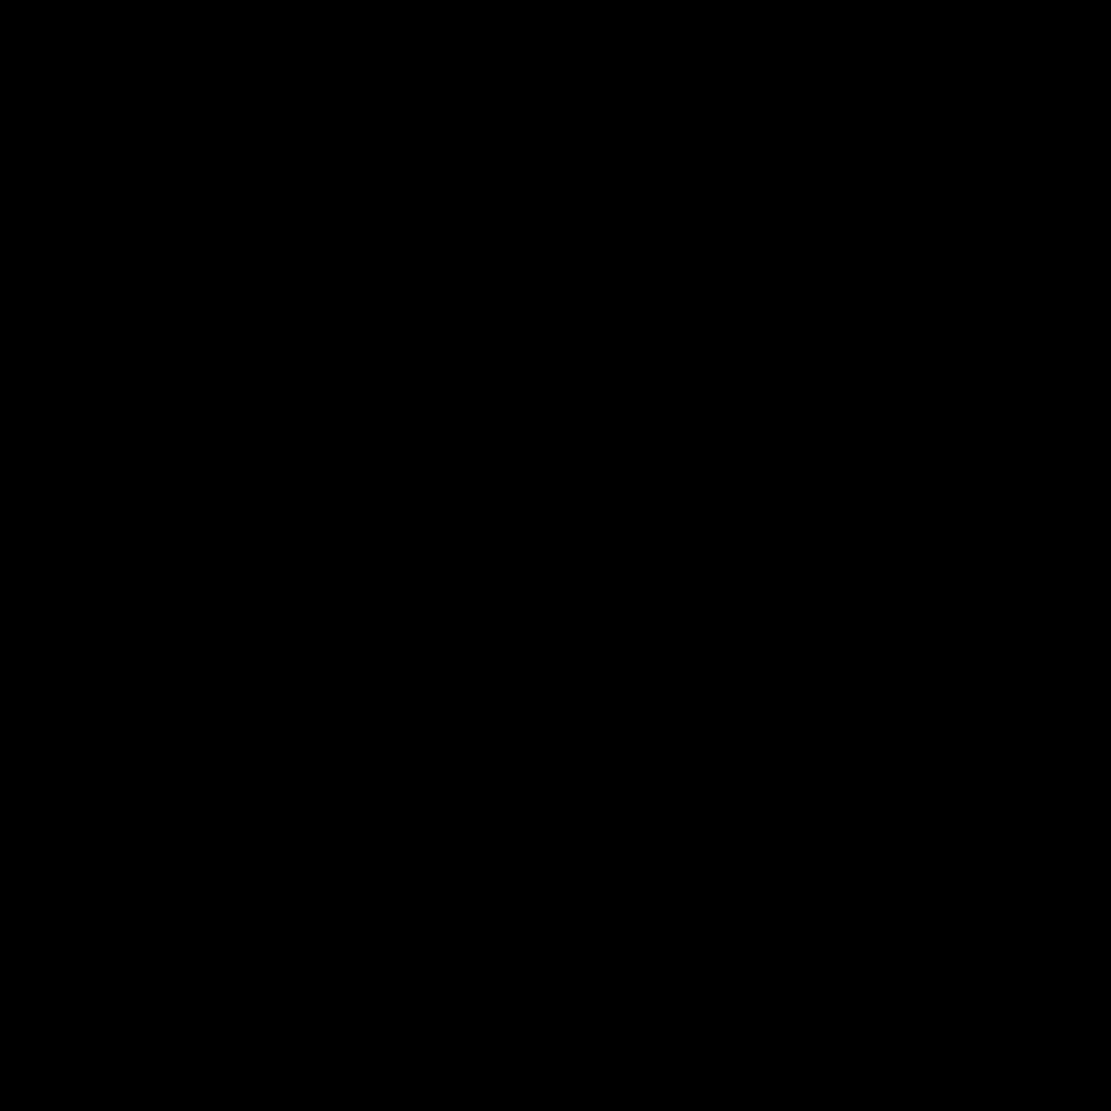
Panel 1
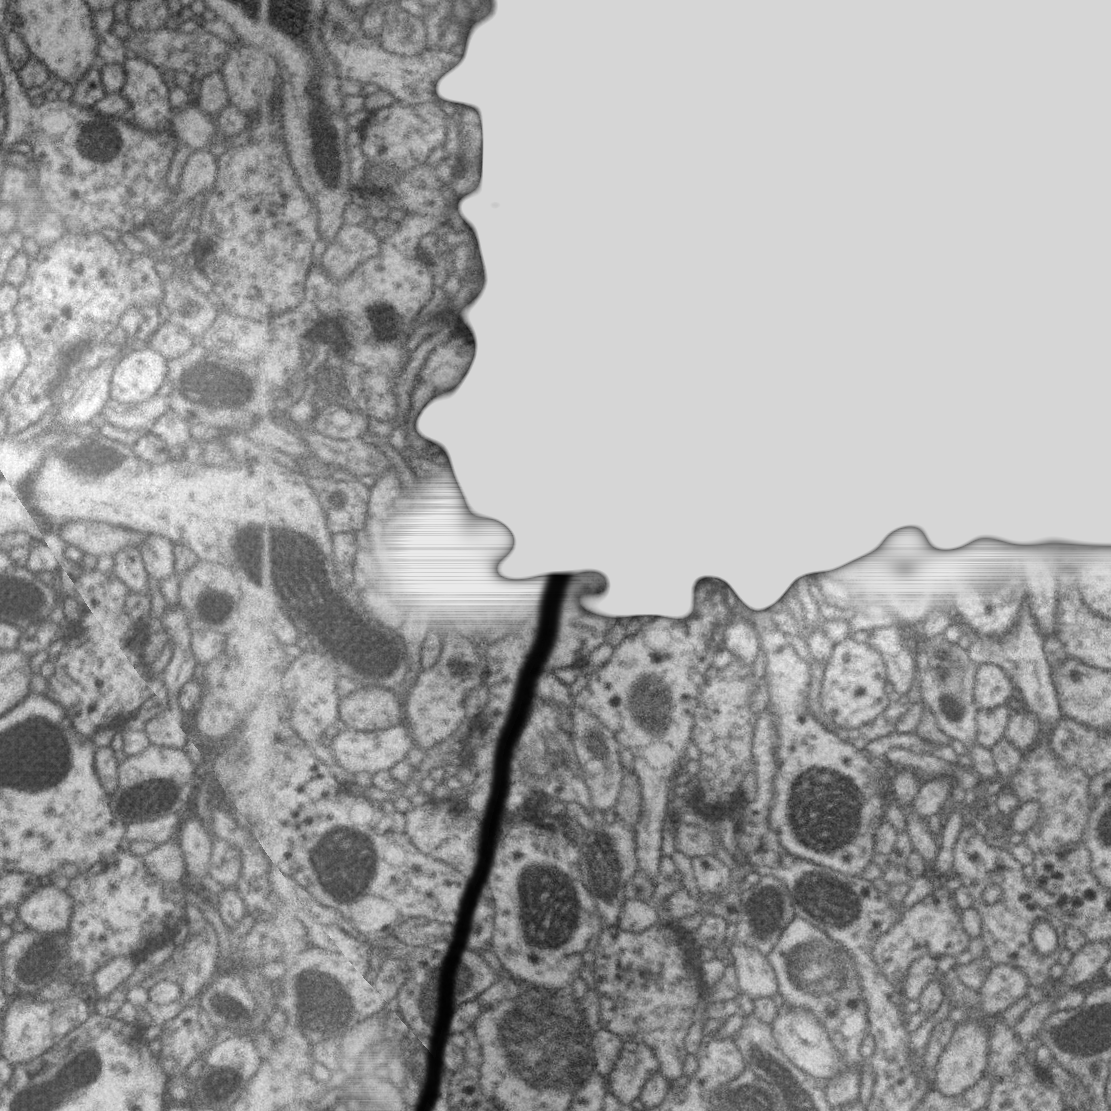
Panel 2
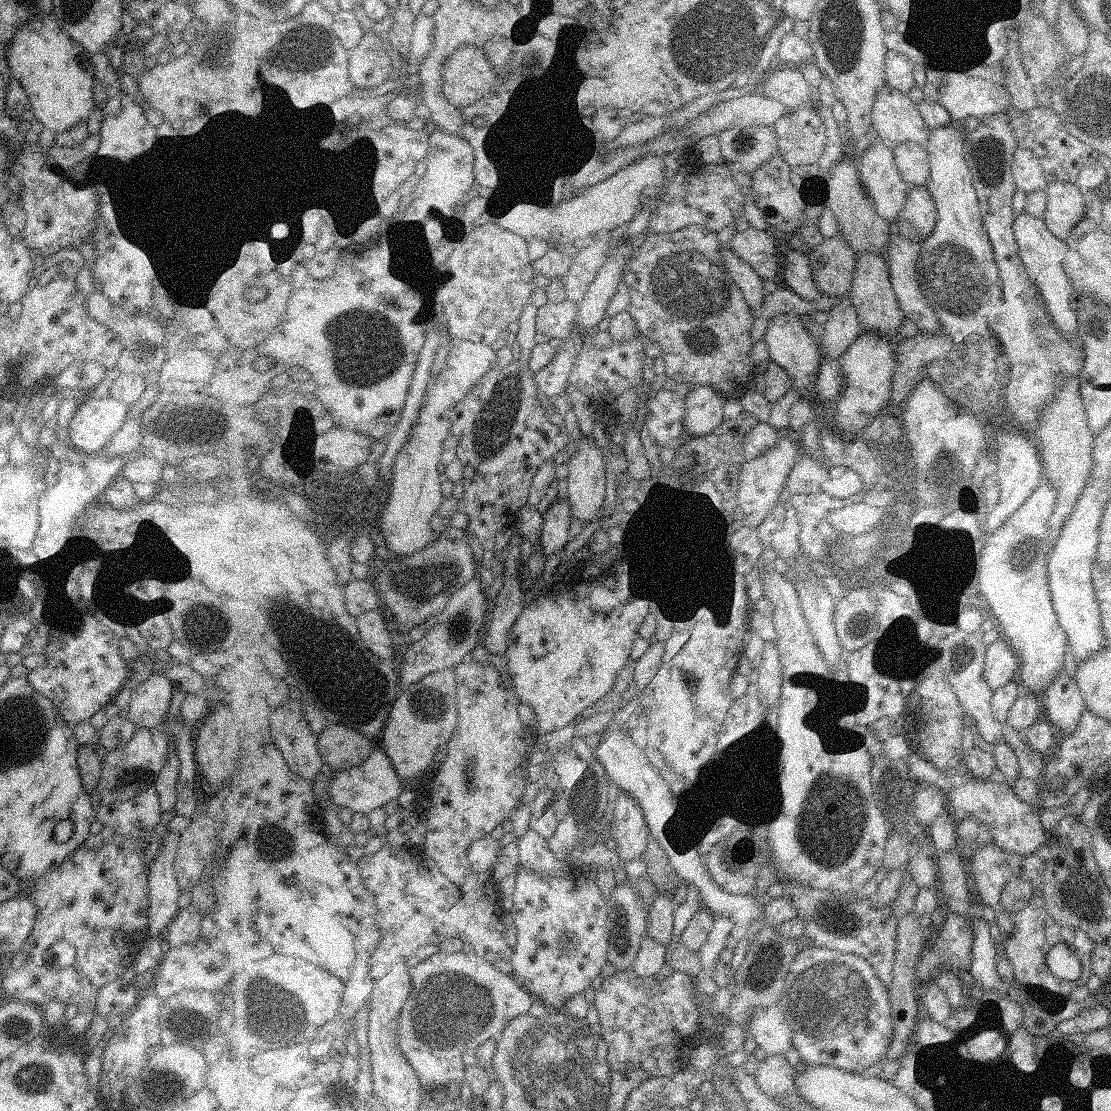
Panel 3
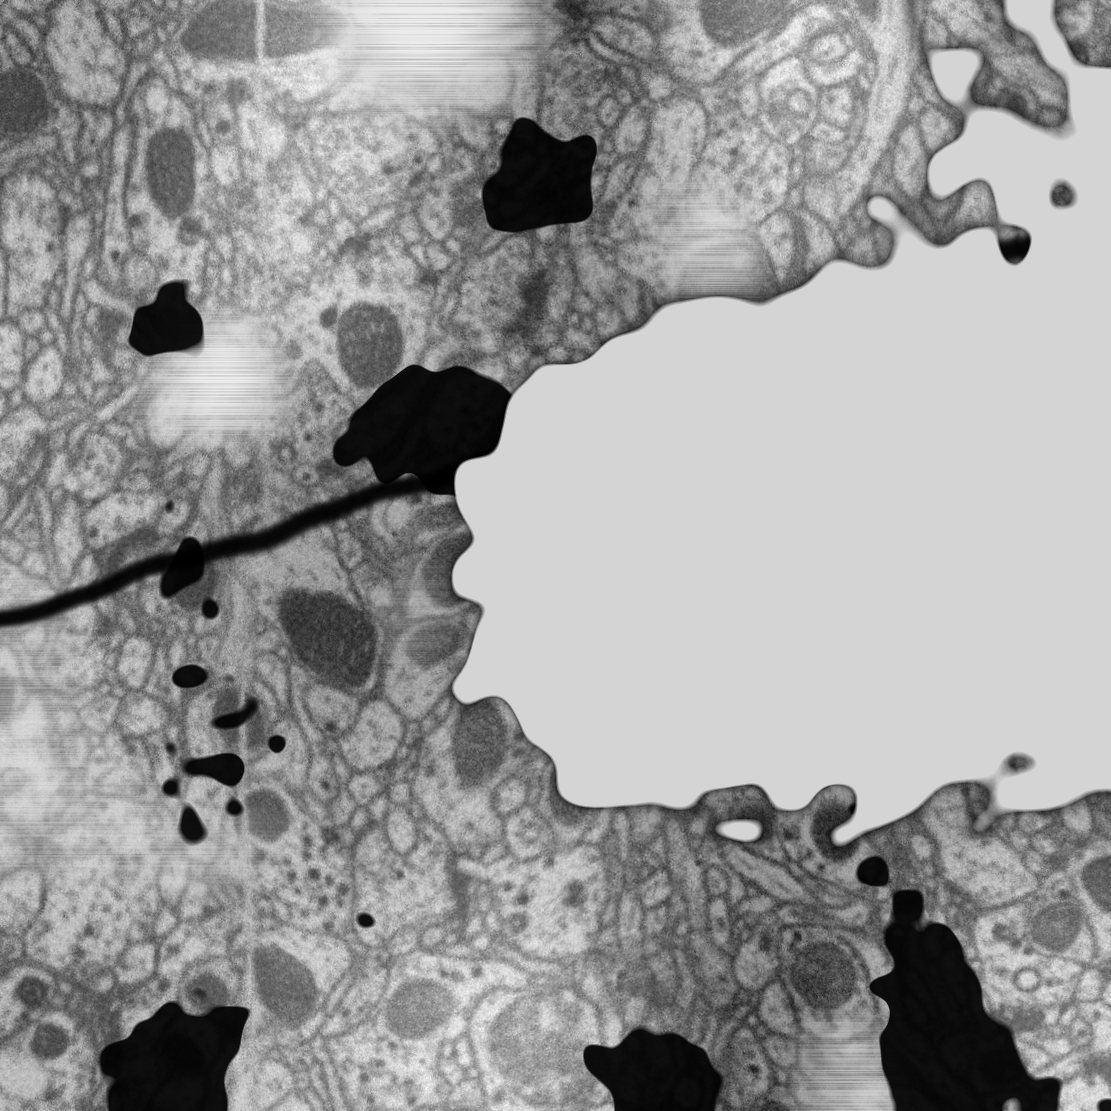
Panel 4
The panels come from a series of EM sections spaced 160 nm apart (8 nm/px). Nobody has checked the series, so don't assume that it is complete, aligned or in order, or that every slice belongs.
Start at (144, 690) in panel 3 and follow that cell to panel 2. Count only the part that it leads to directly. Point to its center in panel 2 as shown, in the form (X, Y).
(169, 729)

